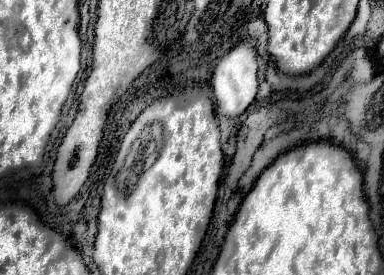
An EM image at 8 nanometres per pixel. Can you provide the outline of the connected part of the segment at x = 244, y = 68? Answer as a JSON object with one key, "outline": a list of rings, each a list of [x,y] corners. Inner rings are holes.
{"outline":[[[241,43],[233,47],[229,53],[225,53],[213,71],[211,85],[213,93],[217,99],[217,109],[219,113],[227,117],[239,117],[253,101],[257,95],[257,71],[259,71],[259,61],[257,61],[257,51],[251,43]]]}

